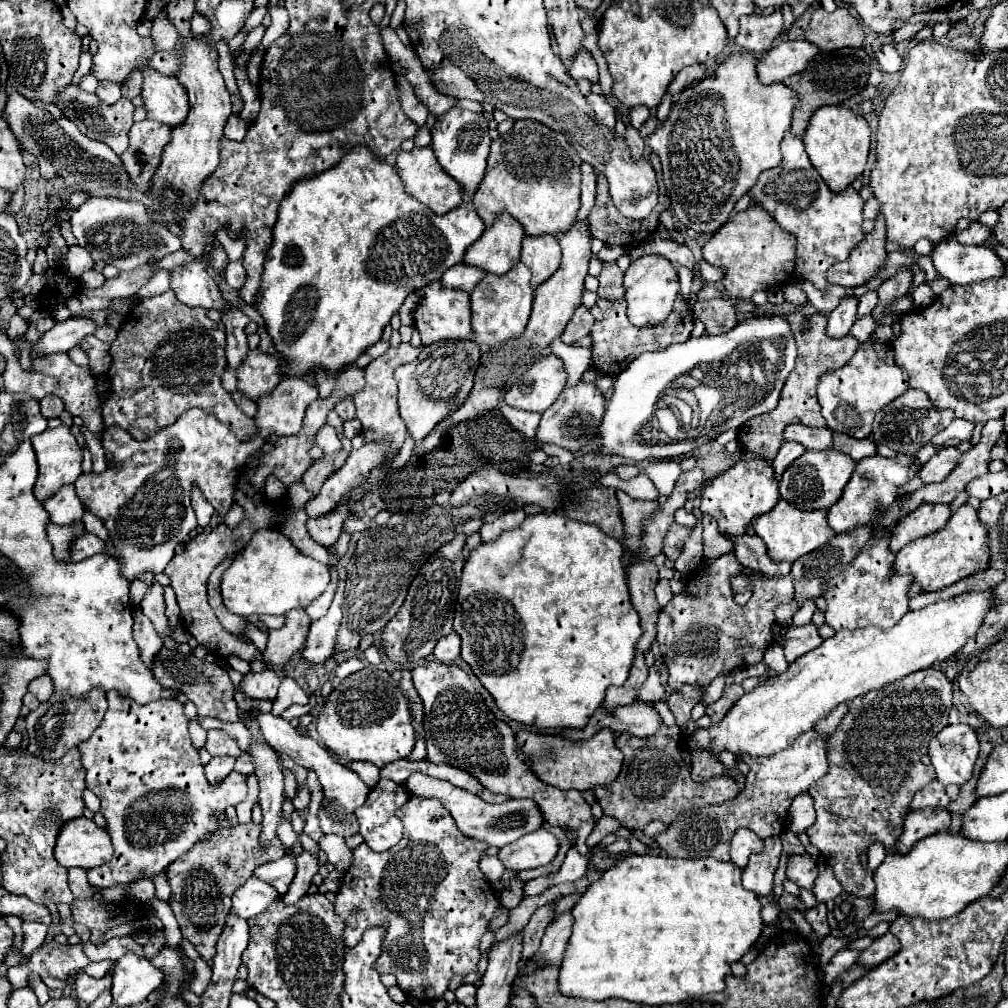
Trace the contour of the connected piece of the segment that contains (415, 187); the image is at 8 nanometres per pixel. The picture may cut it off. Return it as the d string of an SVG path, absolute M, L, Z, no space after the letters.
M413 148L411 152L399 152L397 154L397 170L401 180L405 182L405 190L407 194L411 194L415 200L419 200L421 204L425 204L427 208L431 208L435 214L447 214L453 208L457 208L463 202L463 186L453 180L447 172L443 172L441 164L437 162L433 150L427 148Z

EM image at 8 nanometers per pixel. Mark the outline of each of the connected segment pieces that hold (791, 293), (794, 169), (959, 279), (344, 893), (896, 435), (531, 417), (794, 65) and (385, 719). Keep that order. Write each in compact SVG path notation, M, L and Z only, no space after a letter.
M787 284L782 290L786 302L803 307L808 301L806 294L795 284Z
M787 134L781 140L781 152L781 164L765 170L747 194L755 206L761 206L787 234L795 236L795 276L811 282L815 288L825 292L825 288L831 286L825 278L827 270L833 264L847 260L849 252L865 238L865 232L861 230L865 200L853 186L839 194L831 192L809 162L801 136Z
M953 234L933 248L931 260L937 274L951 284L971 284L997 278L1003 272L1003 262L991 248L963 246Z
M409 800L399 808L397 818L403 822L403 838L387 852L373 852L367 844L353 850L351 868L345 872L341 890L337 892L335 912L343 918L343 942L353 948L363 932L373 926L385 928L381 956L375 964L379 974L395 974L397 986L419 1002L439 1000L453 974L467 976L477 970L479 940L489 930L489 924L499 908L499 896L493 884L479 870L481 854L487 844L461 836L449 812L445 812L439 800Z
M909 388L905 394L901 394L893 404L887 404L881 412L877 412L877 420L873 422L873 440L881 442L895 452L901 452L905 456L913 456L921 446L925 446L937 432L947 428L951 420L955 418L951 408L935 408L929 396L921 390Z
M503 404L501 408L501 414L505 416L505 420L515 428L519 430L521 434L525 434L527 438L533 438L535 436L535 428L541 420L541 414L533 414L533 412L523 412L523 410L515 410L507 404Z
M787 40L775 44L757 64L761 82L781 82L787 76L799 74L807 64L819 54L819 48L813 48L807 40Z
M371 666L343 678L333 688L317 716L317 734L323 746L341 754L343 760L369 760L377 768L407 758L415 744L407 698L389 672Z

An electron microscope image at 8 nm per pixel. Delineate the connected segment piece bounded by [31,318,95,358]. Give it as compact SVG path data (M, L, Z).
M69 318L63 322L55 322L55 326L39 336L37 342L31 346L31 358L49 356L57 352L67 352L69 348L77 346L79 340L87 334L95 332L95 324L85 318Z

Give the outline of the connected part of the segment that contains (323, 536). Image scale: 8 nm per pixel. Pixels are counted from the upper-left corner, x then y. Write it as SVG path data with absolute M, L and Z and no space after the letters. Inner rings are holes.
M337 506L337 508L333 508L333 512L329 512L325 516L309 518L307 530L315 542L319 542L321 546L329 546L339 538L343 522L347 516L349 516L349 508Z

